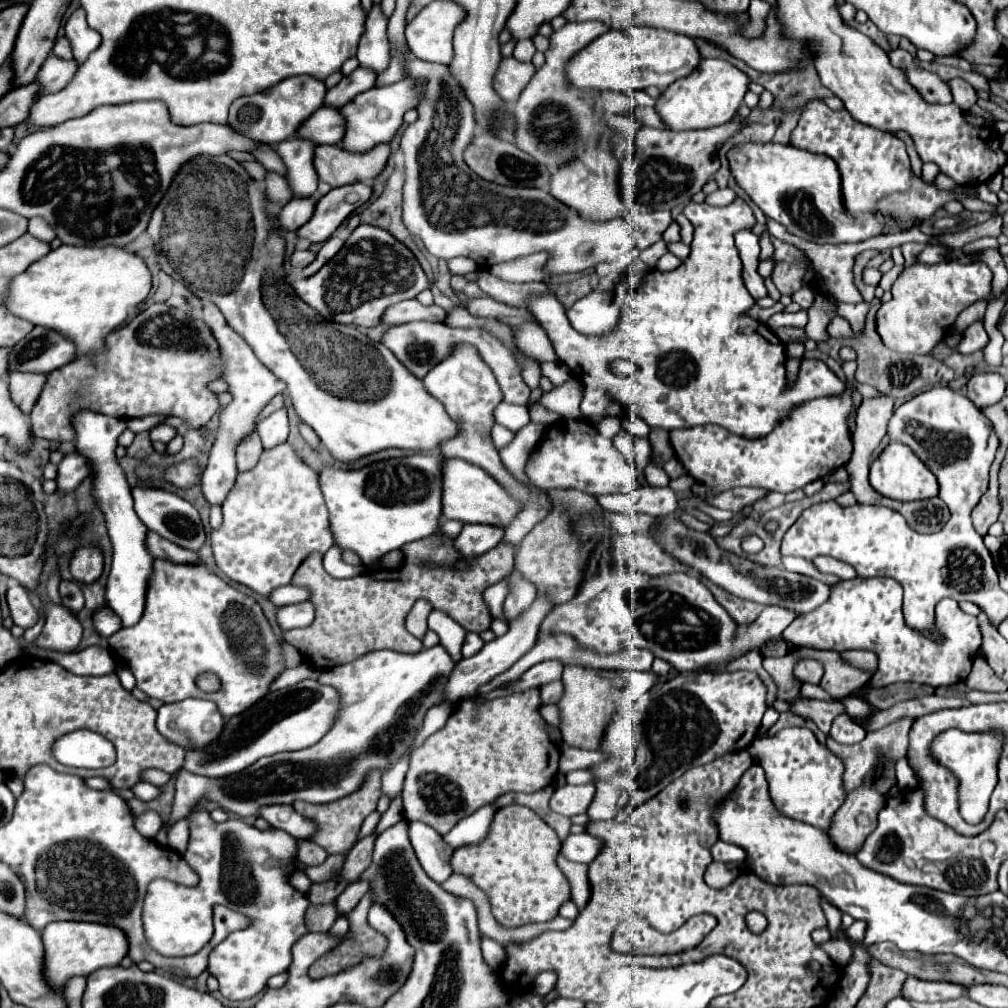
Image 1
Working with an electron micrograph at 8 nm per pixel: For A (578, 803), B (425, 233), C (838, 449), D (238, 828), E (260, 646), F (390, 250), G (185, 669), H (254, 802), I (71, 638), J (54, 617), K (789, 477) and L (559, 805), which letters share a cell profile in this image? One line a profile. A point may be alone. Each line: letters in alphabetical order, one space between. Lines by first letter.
A L
B
C K
D
E G
F
H
I J

